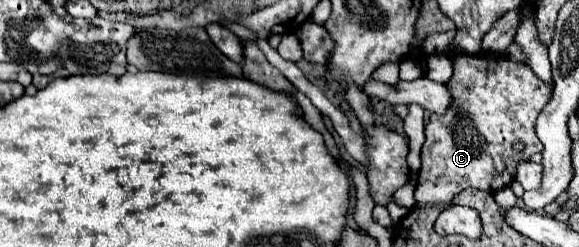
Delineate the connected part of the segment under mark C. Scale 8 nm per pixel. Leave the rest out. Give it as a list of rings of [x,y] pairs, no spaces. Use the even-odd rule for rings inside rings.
[[[483,53],[483,55],[455,55],[455,57],[451,57],[451,61],[453,61],[453,75],[451,75],[451,79],[449,79],[449,83],[447,83],[447,89],[451,91],[451,111],[447,111],[447,115],[431,115],[429,117],[429,123],[425,123],[425,135],[427,135],[427,141],[425,141],[425,145],[423,145],[423,149],[421,149],[421,169],[419,169],[419,181],[417,181],[417,191],[415,191],[415,207],[425,207],[425,205],[429,205],[429,207],[433,207],[435,203],[439,203],[439,205],[449,205],[451,203],[451,199],[459,193],[459,191],[463,191],[463,189],[467,189],[467,187],[475,187],[475,189],[481,189],[481,191],[491,191],[491,193],[495,193],[495,191],[501,191],[501,189],[505,189],[505,187],[509,187],[513,181],[515,181],[515,167],[521,163],[521,161],[529,161],[531,159],[531,155],[533,153],[537,153],[537,151],[543,151],[543,143],[539,141],[539,137],[537,137],[537,133],[535,133],[535,121],[537,121],[537,117],[539,117],[539,111],[547,105],[547,99],[551,99],[551,89],[549,89],[549,85],[547,83],[543,83],[527,65],[521,65],[521,63],[513,63],[513,61],[509,61],[505,55],[497,55],[497,53]],[[515,143],[525,143],[525,149],[523,151],[517,151],[513,145]]]

